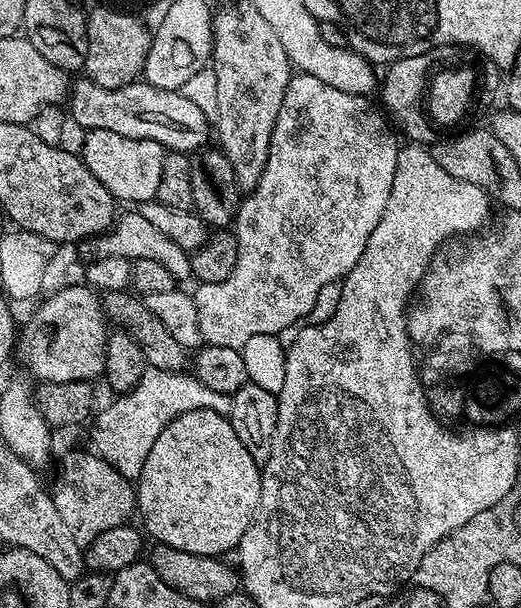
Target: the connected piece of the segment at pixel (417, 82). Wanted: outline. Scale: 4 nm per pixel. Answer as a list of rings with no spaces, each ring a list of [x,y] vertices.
[[[439,45],[429,52],[419,53],[417,56],[399,58],[386,67],[386,74],[381,78],[379,93],[383,98],[382,105],[388,117],[397,122],[396,127],[415,144],[431,144],[436,141],[436,129],[431,124],[425,109],[426,92],[432,72],[439,68],[458,67],[464,60],[462,47],[453,45]]]

